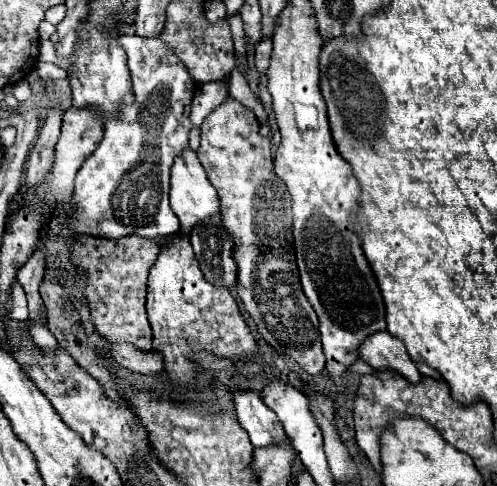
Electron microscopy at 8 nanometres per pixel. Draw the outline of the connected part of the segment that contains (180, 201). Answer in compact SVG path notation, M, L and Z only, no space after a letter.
M186 148L180 156L176 156L176 160L170 168L170 206L172 206L174 214L178 216L180 228L184 232L190 232L196 222L200 222L202 218L220 210L218 194L216 194L214 186L208 182L206 172L192 148Z

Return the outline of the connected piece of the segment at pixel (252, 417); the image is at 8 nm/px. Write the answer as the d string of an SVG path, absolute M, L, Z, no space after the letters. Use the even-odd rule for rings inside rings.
M236 390L234 392L236 412L242 428L248 432L252 446L268 446L268 444L288 444L284 436L284 428L276 414L260 400L258 392L252 390Z

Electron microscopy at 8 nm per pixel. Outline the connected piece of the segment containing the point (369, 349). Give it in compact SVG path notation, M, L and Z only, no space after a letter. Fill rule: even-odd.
M386 330L372 334L368 340L364 340L364 344L360 344L360 360L370 364L374 370L396 370L412 384L420 382L422 378L402 340L394 338Z

